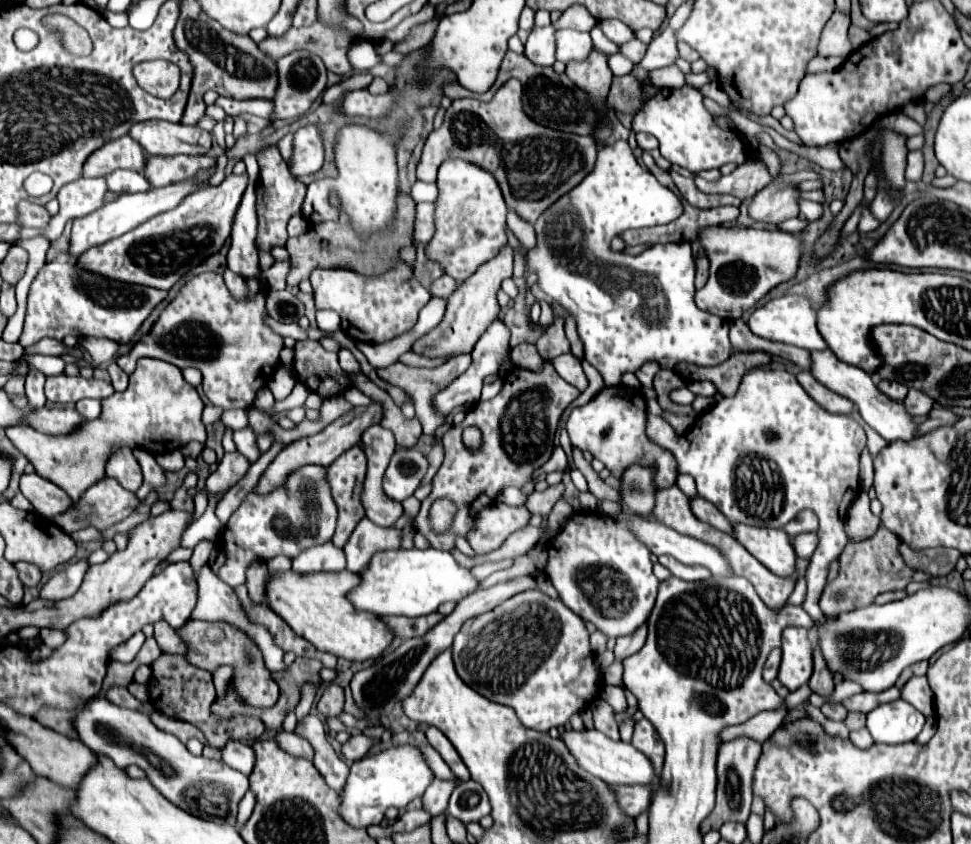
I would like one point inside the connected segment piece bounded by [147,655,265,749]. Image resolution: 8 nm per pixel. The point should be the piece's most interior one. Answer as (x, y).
(179, 690)

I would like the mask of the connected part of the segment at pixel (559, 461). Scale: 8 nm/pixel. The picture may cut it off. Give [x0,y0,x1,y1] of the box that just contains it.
[533,445,567,479]

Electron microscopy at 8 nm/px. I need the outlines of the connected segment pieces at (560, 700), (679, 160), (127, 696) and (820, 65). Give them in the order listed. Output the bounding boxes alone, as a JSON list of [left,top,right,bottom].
[[451,589,599,731],[633,85,751,173],[105,685,139,709],[807,57,843,73]]

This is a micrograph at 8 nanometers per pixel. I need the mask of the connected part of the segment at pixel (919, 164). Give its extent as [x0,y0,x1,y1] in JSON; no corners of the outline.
[905,151,923,181]

